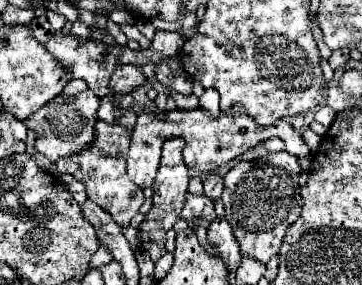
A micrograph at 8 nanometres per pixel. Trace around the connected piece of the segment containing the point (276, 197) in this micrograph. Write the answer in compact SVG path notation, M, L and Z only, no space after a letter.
M287 151L271 153L267 165L261 161L241 161L225 175L225 189L221 199L225 207L225 219L233 229L233 235L241 247L241 255L259 263L267 263L273 255L279 253L285 229L301 215L301 187L297 181L299 175L301 167L297 157Z

